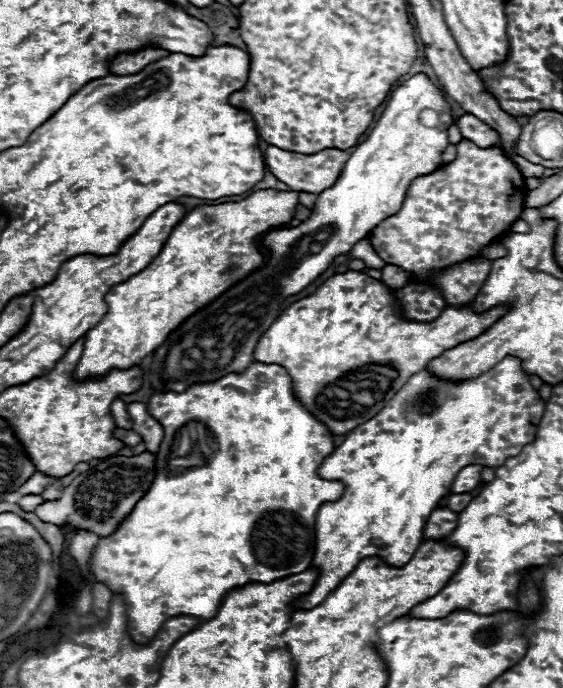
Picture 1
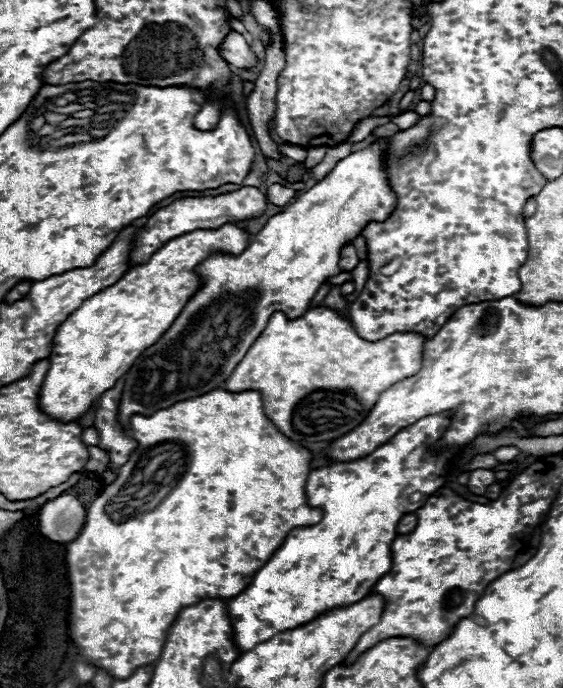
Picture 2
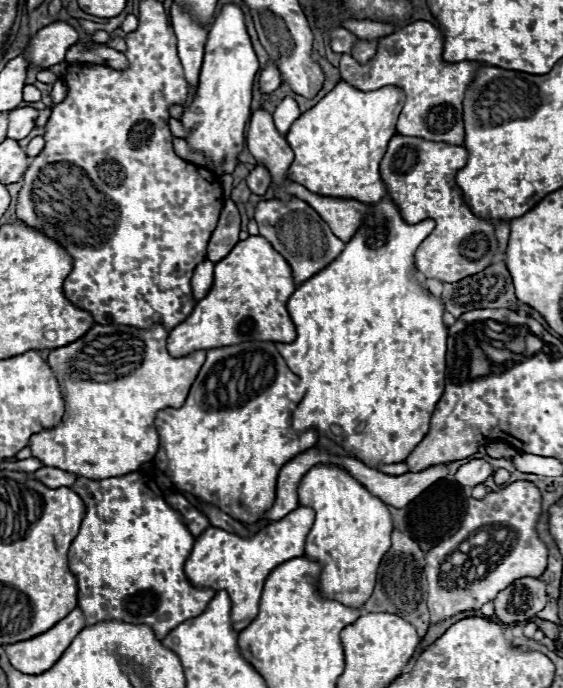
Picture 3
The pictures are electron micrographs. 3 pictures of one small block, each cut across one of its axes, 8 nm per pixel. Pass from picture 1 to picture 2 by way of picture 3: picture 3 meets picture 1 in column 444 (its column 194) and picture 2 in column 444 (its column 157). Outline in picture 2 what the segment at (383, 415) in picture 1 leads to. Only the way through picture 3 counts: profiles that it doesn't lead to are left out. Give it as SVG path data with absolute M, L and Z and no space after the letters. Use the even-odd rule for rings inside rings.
M444 414L426 416L416 424L400 430L390 442L378 446L368 456L344 462L330 464L320 470L312 470L306 480L306 500L312 508L322 510L322 520L314 526L292 530L284 544L274 552L274 556L256 572L250 586L246 586L238 596L228 600L228 618L232 624L232 640L238 646L240 654L252 650L256 644L262 644L282 630L294 630L312 622L314 618L340 608L350 606L362 600L380 576L392 566L390 544L396 538L396 524L406 512L414 512L424 504L424 500L434 494L448 476L448 466L460 452L460 448L434 456L432 444L448 428L450 420Z

